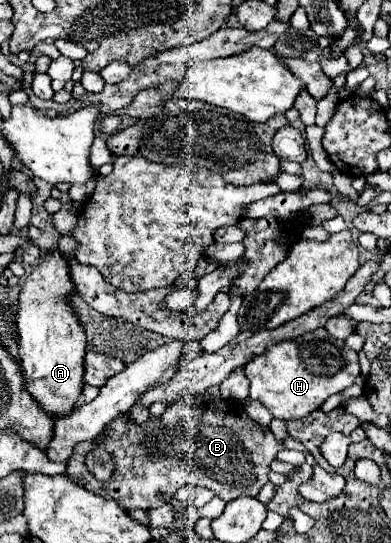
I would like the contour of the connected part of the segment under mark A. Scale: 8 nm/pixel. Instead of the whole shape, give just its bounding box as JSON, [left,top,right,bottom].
[16,251,86,417]

